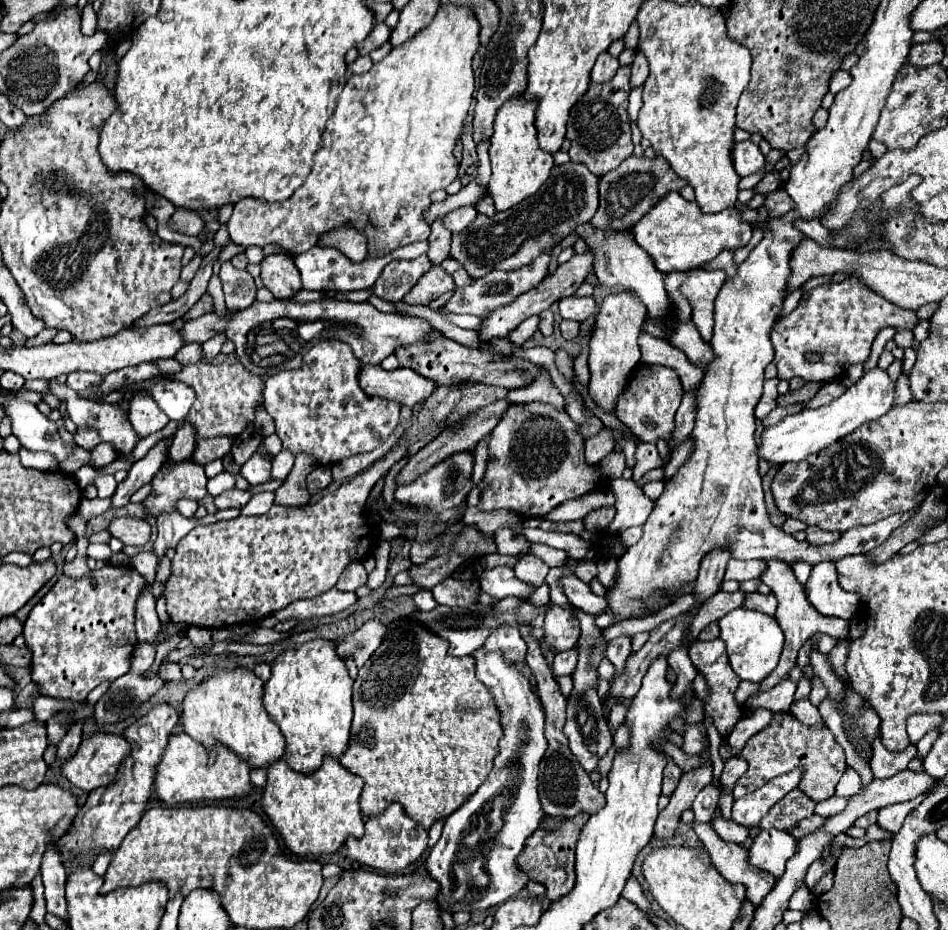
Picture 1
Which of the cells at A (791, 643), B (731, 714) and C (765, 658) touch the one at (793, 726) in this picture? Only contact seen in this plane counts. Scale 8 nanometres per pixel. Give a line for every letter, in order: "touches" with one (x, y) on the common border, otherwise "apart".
A: apart
B: apart
C: apart

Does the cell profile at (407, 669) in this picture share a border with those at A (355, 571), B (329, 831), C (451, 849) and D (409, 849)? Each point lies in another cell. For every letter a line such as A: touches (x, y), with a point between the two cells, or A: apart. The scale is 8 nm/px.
A: apart
B: touches (362, 786)
C: touches (498, 740)
D: touches (404, 809)

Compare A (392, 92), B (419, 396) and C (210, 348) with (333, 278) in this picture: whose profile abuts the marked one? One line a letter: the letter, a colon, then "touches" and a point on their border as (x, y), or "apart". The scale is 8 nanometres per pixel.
A: touches (395, 249)
B: apart
C: apart

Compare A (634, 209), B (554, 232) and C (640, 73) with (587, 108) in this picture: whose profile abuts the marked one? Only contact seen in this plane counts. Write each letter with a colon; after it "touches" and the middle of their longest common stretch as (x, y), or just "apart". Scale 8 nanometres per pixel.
A: touches (617, 167)
B: touches (586, 167)
C: touches (629, 78)

